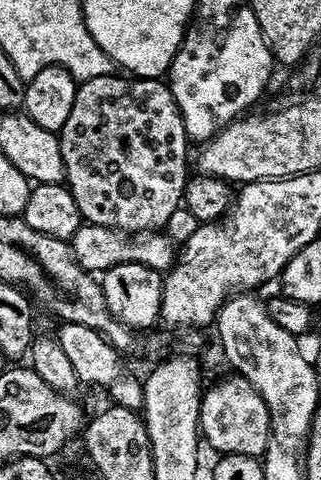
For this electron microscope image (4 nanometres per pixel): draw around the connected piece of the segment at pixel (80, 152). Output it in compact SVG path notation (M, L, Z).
M110 73L109 75L101 75L97 79L89 79L82 82L75 90L73 111L69 111L69 119L65 119L65 127L59 130L58 134L59 142L61 143L61 159L65 163L65 184L67 190L73 195L73 199L79 208L79 214L83 216L86 224L120 229L121 232L128 235L149 233L162 230L164 228L163 224L175 212L180 212L183 189L187 186L189 176L189 170L187 170L187 145L189 146L189 138L185 131L185 123L181 119L181 111L173 99L170 88L162 80Z

